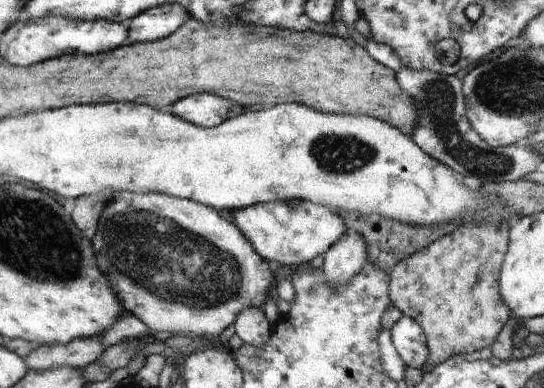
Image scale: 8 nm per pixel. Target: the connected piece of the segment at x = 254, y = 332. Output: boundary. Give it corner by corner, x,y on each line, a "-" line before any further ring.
262,307
243,309
234,322
235,333
244,344
261,346
270,339
273,324
268,322

